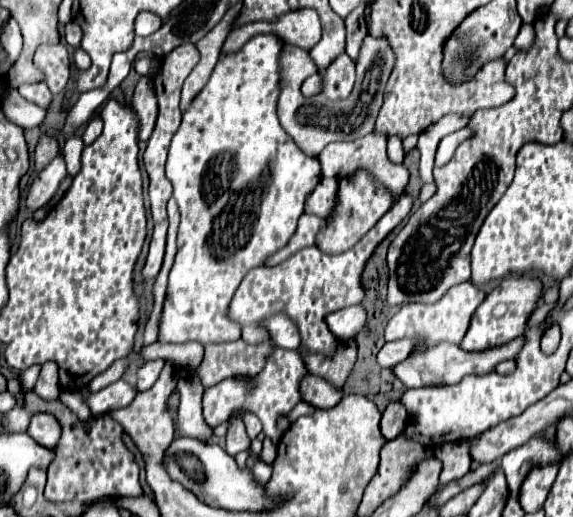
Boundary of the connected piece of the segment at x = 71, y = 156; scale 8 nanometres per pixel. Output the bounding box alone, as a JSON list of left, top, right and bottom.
[64,137,84,177]

